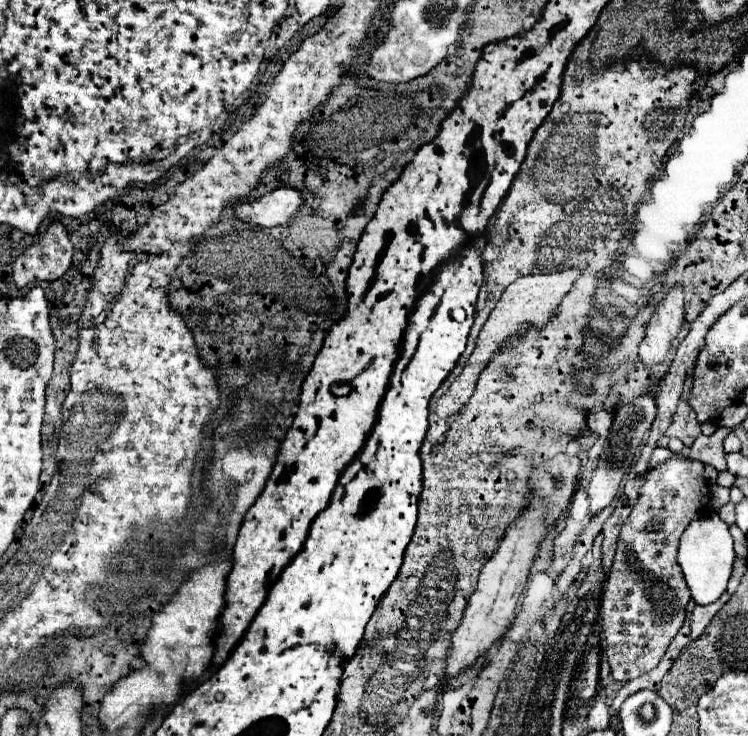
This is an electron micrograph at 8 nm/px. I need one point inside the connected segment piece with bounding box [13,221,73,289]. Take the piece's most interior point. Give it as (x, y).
(48, 262)

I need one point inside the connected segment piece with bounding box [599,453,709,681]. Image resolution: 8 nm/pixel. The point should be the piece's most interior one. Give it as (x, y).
(643, 607)

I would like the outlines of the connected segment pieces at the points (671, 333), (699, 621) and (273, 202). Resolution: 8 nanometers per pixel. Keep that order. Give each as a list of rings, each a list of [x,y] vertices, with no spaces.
[[[675,285],[657,303],[647,323],[645,337],[639,345],[639,357],[647,369],[653,369],[665,359],[669,343],[679,333],[681,323],[683,323],[683,289]]]
[[[725,593],[719,601],[715,601],[715,603],[711,603],[711,605],[705,605],[705,607],[697,605],[697,607],[693,609],[693,613],[691,613],[691,633],[689,633],[689,637],[691,637],[691,639],[697,639],[697,637],[705,631],[705,627],[711,623],[713,615],[715,615],[727,601],[729,601],[729,593]]]
[[[279,187],[255,201],[233,205],[233,211],[235,217],[245,223],[259,227],[275,227],[289,221],[295,215],[295,211],[301,207],[301,203],[303,197],[299,191],[291,187]]]

